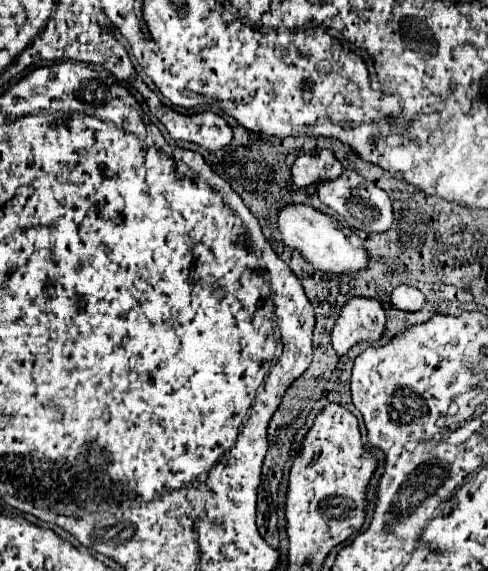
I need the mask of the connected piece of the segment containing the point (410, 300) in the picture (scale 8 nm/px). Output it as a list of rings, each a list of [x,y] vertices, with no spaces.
[[[399,285],[391,295],[391,305],[399,311],[419,311],[425,305],[425,295],[409,285]]]

